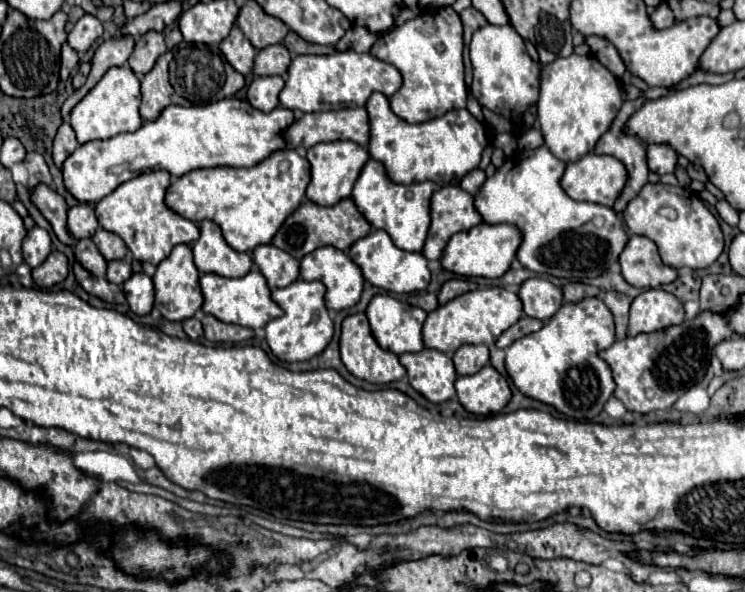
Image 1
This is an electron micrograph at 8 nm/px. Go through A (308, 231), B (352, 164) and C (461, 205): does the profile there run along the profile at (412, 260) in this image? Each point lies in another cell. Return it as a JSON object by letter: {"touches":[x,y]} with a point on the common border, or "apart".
{"A":{"touches":[359,238]},"B":"apart","C":{"touches":[425,257]}}

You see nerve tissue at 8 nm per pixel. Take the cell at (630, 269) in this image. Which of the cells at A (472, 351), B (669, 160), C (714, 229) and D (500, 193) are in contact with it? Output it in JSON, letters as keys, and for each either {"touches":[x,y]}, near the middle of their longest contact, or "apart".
{"A":"apart","B":"apart","C":{"touches":[657,250]},"D":{"touches":[623,248]}}

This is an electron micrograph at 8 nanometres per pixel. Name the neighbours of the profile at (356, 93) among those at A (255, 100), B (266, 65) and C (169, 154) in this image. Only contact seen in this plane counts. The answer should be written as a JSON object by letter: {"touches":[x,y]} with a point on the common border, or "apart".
{"A":{"touches":[281,91]},"B":{"touches":[289,67]},"C":{"touches":[289,108]}}

